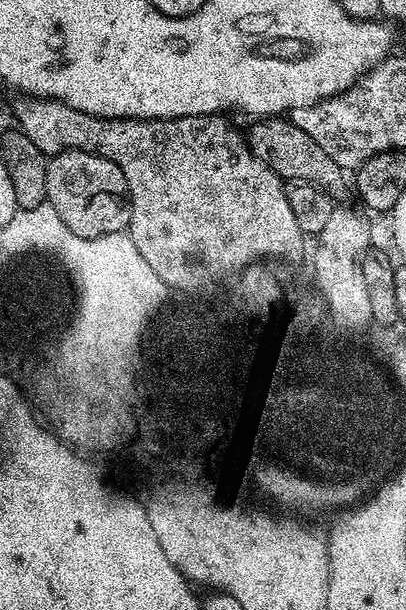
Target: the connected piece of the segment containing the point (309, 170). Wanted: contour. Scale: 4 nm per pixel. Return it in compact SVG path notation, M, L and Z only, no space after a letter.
M264 118L258 121L246 134L248 146L264 164L271 168L281 181L292 184L307 184L319 187L335 203L346 204L352 188L345 170L295 122L286 118Z

